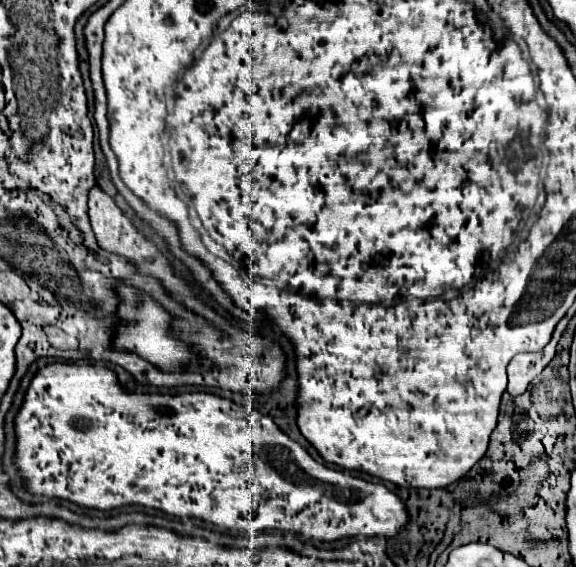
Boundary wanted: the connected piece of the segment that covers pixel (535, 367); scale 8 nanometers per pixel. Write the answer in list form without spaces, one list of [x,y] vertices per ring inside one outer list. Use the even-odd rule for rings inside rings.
[[[551,337],[551,341],[537,353],[521,353],[515,355],[507,367],[509,373],[509,385],[507,391],[511,395],[521,395],[527,391],[529,383],[545,369],[545,365],[555,357],[557,341]]]

